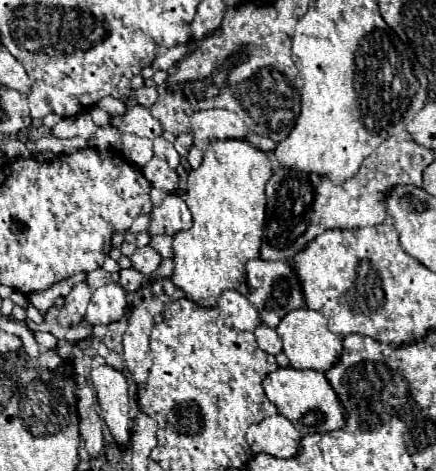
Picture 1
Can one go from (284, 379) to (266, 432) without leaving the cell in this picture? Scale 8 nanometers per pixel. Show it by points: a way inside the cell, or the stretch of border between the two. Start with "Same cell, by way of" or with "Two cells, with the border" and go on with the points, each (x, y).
Two cells, with the border (278, 412), (283, 413), (302, 433), (303, 437)

